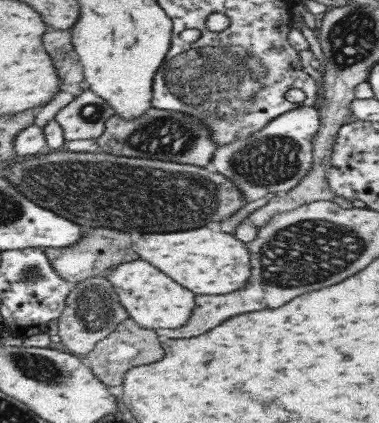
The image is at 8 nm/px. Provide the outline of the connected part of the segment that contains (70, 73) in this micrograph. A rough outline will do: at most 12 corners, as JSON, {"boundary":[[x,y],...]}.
{"boundary":[[71,30],[47,32],[61,90],[86,80]]}

